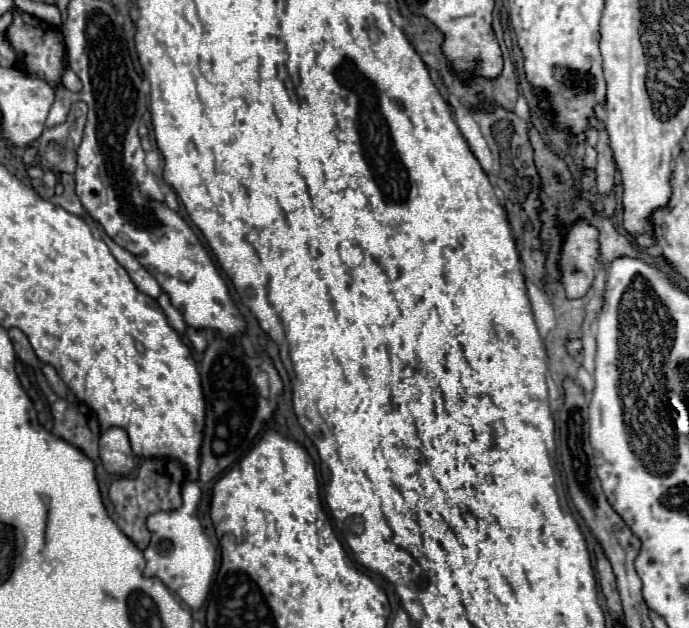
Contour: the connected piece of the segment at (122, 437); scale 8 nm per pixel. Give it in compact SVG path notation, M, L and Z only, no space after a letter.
M111 427L101 435L99 457L107 473L127 475L135 467L129 437L121 427Z

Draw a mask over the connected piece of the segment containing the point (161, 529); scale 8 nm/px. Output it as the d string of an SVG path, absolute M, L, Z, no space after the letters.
M195 481L183 485L183 505L173 511L159 511L147 517L147 529L151 531L151 543L143 551L147 567L145 577L161 579L173 593L177 593L191 609L199 609L210 592L215 574L215 547L203 533L197 516L201 491Z

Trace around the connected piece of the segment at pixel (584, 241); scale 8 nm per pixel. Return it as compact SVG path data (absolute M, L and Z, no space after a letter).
M577 221L569 227L561 249L561 273L567 297L577 299L587 293L595 279L595 267L599 257L597 229L587 221Z

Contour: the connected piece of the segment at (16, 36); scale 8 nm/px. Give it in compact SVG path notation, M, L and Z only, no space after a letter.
M13 5L11 13L13 13L13 21L5 29L5 39L9 41L9 45L17 53L15 69L23 71L25 75L29 75L33 79L47 81L53 89L61 87L61 77L65 73L65 55L67 55L67 51L65 51L63 33L59 31L59 27L49 25L47 21L41 21L41 19L21 11L17 5Z

